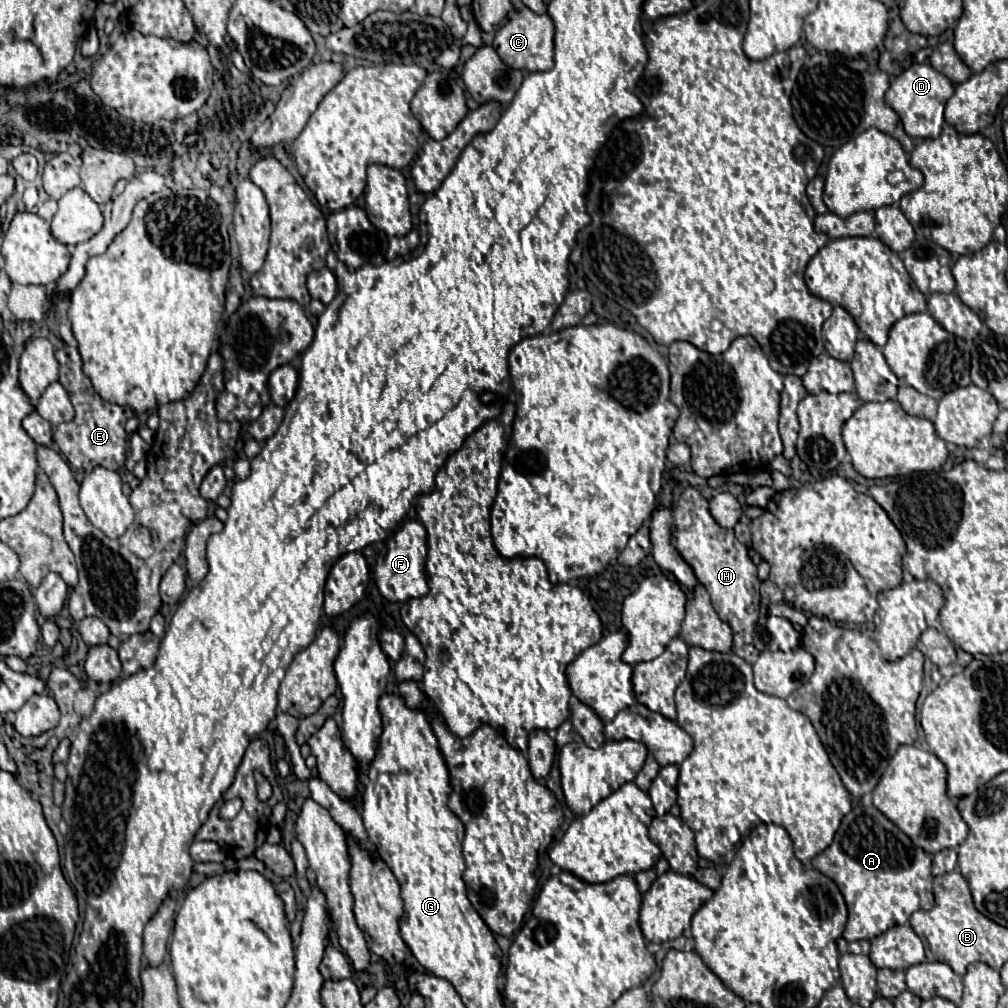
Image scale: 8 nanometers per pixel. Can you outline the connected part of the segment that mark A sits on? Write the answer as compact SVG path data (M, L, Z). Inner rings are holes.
M857 806L841 822L835 840L827 850L813 858L813 866L829 876L845 896L849 908L849 920L843 932L847 942L873 940L891 926L903 925L917 910L931 910L933 900L933 874L931 874L931 856L917 848L907 834L903 834L889 818L885 818L875 806Z

